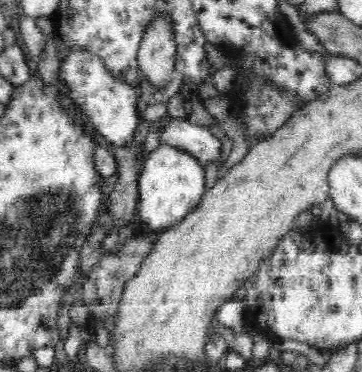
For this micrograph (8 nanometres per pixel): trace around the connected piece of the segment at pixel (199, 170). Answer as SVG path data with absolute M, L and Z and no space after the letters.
M160 145L151 152L139 170L138 216L153 231L163 231L175 226L190 214L202 201L205 189L204 166L187 151Z

